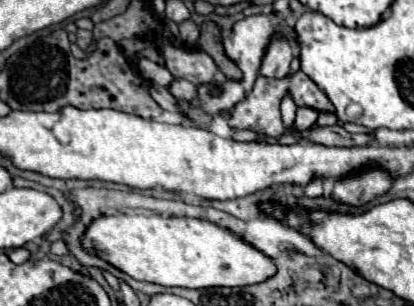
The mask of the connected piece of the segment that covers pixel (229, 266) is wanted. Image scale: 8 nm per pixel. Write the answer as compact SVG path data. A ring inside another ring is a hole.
M126 213L98 217L86 227L82 247L136 281L150 281L166 287L242 287L262 283L276 273L268 255L248 245L232 231L190 217Z

